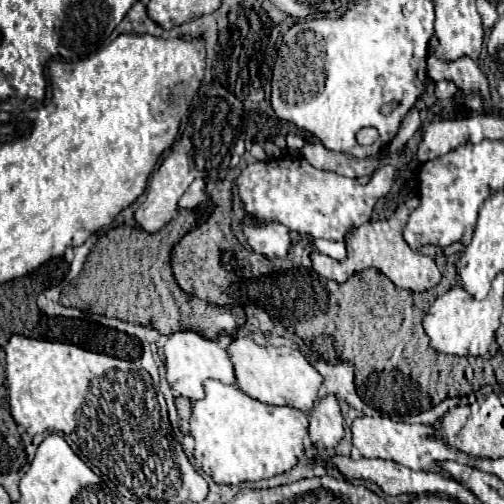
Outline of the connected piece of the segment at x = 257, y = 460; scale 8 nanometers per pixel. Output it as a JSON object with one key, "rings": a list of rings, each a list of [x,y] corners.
{"rings":[[[213,379],[203,383],[205,397],[193,403],[191,413],[191,435],[195,437],[195,461],[201,469],[219,485],[239,485],[243,481],[261,481],[275,475],[281,475],[293,469],[303,457],[303,437],[307,435],[307,415],[293,407],[275,407],[261,403],[245,395],[237,385],[225,385]]]}

